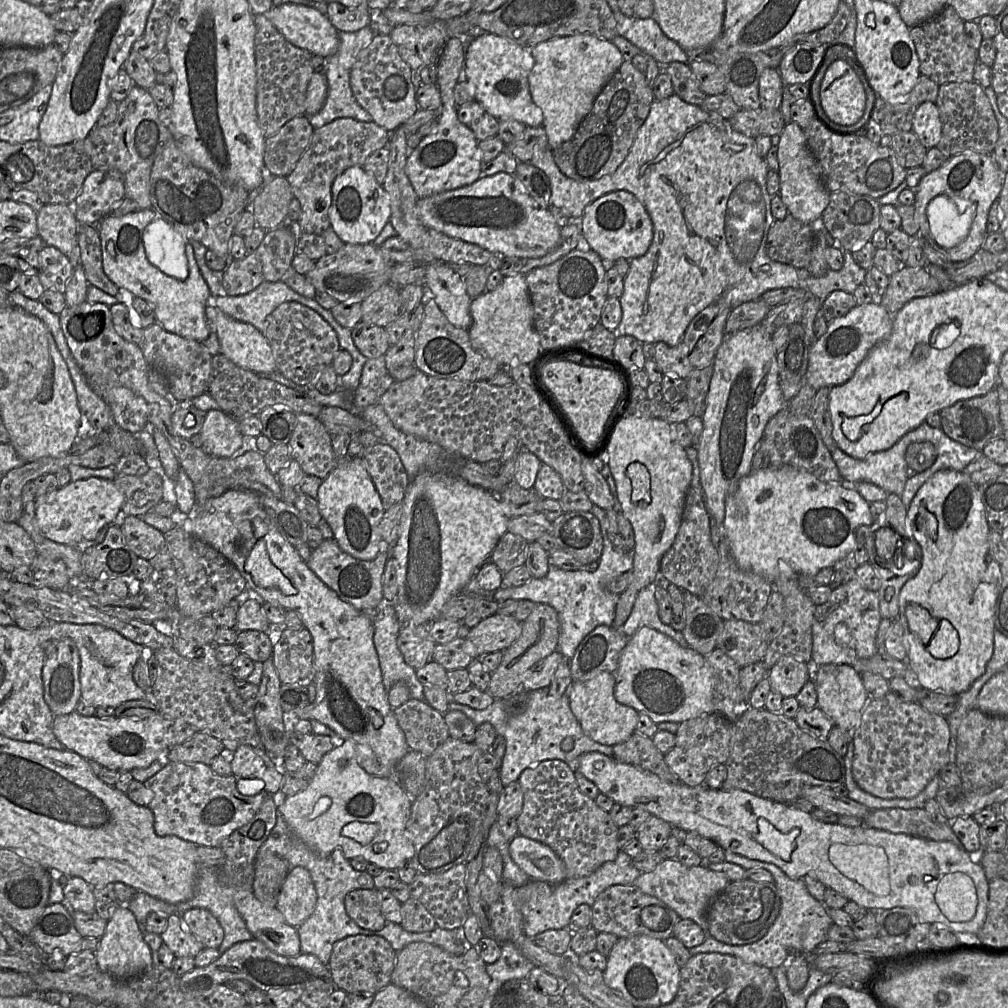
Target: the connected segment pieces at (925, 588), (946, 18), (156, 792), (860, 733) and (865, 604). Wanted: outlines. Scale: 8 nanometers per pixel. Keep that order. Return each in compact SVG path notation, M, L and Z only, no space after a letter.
M963 471L935 472L907 507L907 530L919 547L920 568L901 588L899 616L906 662L919 686L958 695L967 691L993 655L999 564L989 551L989 526L978 487Z
M947 5L924 23L910 28L910 37L919 58L920 73L939 85L951 82L974 82L978 62L977 50L972 48L965 33L965 21Z
M168 762L144 782L152 792L148 808L154 815L158 836L176 836L199 846L219 847L221 841L246 825L257 814L266 796L263 788L255 795L243 795L237 789L235 775L222 776L203 763Z
M889 691L885 696L869 701L853 733L852 776L859 788L876 797L913 798L949 763L949 743L946 717L930 713L916 702L905 702Z
M858 580L832 590L829 599L816 606L812 624L812 655L810 664L819 667L826 664L853 665L858 660L871 658L880 651L876 634L881 622L879 598Z

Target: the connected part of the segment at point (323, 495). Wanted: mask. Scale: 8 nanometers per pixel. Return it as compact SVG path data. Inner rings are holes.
M349 457L323 479L317 492L318 508L328 522L339 547L356 559L373 560L381 550L378 524L385 512L379 492L364 467L362 457Z

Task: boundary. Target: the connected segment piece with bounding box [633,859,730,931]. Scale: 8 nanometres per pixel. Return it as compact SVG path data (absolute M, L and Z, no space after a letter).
M664 859L654 870L641 873L633 885L665 903L681 919L693 920L706 931L707 909L715 896L722 892L729 883L730 880L724 874L711 871L704 866L687 866L676 859Z

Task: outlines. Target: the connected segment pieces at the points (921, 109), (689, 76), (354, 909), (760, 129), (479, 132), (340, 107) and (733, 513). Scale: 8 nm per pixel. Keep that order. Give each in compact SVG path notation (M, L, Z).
M923 102L915 111L912 131L928 149L937 147L942 137L942 123L939 110L934 102Z
M672 62L664 67L672 81L674 93L686 103L700 106L708 95L702 91L689 63Z
M376 888L349 892L345 897L345 909L361 928L381 930L387 923L380 909Z
M741 109L728 119L730 125L736 131L751 137L779 135L785 120L778 109Z
M476 101L460 105L457 109L457 117L473 131L478 140L498 137L499 121Z
M366 26L355 32L339 32L340 44L337 52L329 57L315 57L318 63L318 70L323 71L328 81L328 94L322 109L308 118L314 129L323 127L340 118L352 118L363 122L373 122L372 116L355 99L351 84L350 75L360 52L367 48L375 37L370 26Z
M766 467L755 469L747 476L743 477L738 483L736 489L727 496L725 500L725 517L721 525L722 535L728 541L731 554L738 565L744 571L749 571L763 576L765 579L773 582L779 574L779 565L789 565L798 575L815 576L819 570L825 567L834 567L840 564L843 559L851 552L857 549L857 539L855 532L858 527L869 526L874 522L870 511L869 502L867 502L856 490L853 485L846 482L828 483L822 482L812 474L795 469L792 467Z

